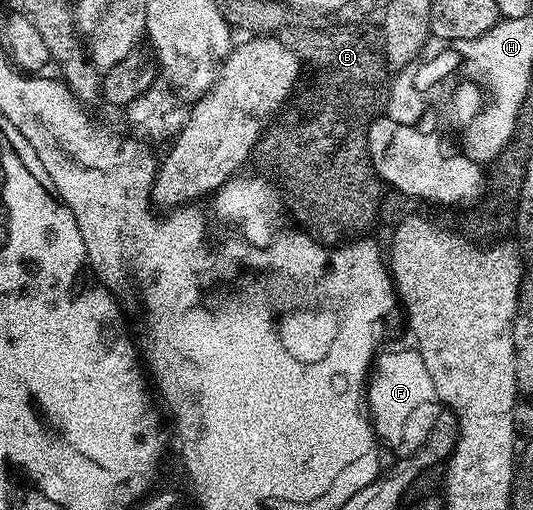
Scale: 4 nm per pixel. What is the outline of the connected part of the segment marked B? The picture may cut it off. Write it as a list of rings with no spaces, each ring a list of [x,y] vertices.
[[[291,23],[291,24],[288,24],[286,27],[278,30],[277,36],[281,43],[285,43],[295,53],[298,53],[300,58],[302,58],[302,60],[306,62],[306,64],[307,64],[307,61],[309,64],[311,64],[311,73],[313,76],[315,76],[315,97],[317,100],[319,100],[319,109],[313,110],[312,113],[308,115],[308,117],[303,117],[300,119],[300,121],[287,121],[284,123],[284,125],[273,126],[272,129],[270,126],[270,128],[268,128],[266,132],[264,132],[263,136],[259,138],[259,143],[257,146],[257,159],[259,157],[260,163],[263,164],[265,168],[267,168],[267,170],[265,170],[266,176],[270,178],[276,190],[278,190],[278,192],[281,194],[281,200],[285,206],[286,212],[289,214],[289,217],[292,217],[292,219],[295,220],[297,224],[299,224],[296,226],[298,226],[300,230],[303,230],[309,233],[312,237],[315,238],[316,241],[322,242],[324,245],[329,247],[329,246],[338,244],[339,242],[342,242],[344,240],[343,235],[346,232],[353,233],[349,235],[362,234],[359,232],[369,228],[370,225],[374,223],[375,216],[377,216],[379,213],[379,204],[381,204],[383,201],[383,192],[385,192],[385,186],[383,182],[380,181],[379,177],[375,174],[375,168],[373,167],[373,163],[371,162],[371,156],[369,155],[369,127],[372,125],[372,123],[375,122],[375,118],[380,116],[380,114],[384,112],[385,102],[389,94],[389,66],[387,64],[387,56],[385,55],[385,43],[383,42],[383,31],[382,31],[382,28],[380,28],[378,24],[375,24],[375,25],[343,25],[340,27],[340,29],[306,29],[306,27],[303,25],[294,25],[294,23]]]

